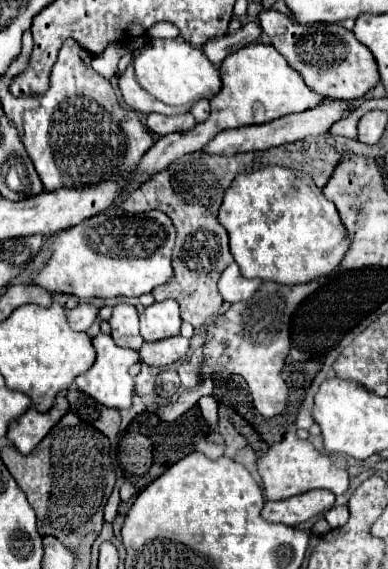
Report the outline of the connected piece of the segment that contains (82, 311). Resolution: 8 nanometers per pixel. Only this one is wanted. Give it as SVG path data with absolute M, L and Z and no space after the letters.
M79 303L75 309L67 311L67 319L71 329L87 331L93 325L97 313L99 313L99 307L95 307L93 303Z

